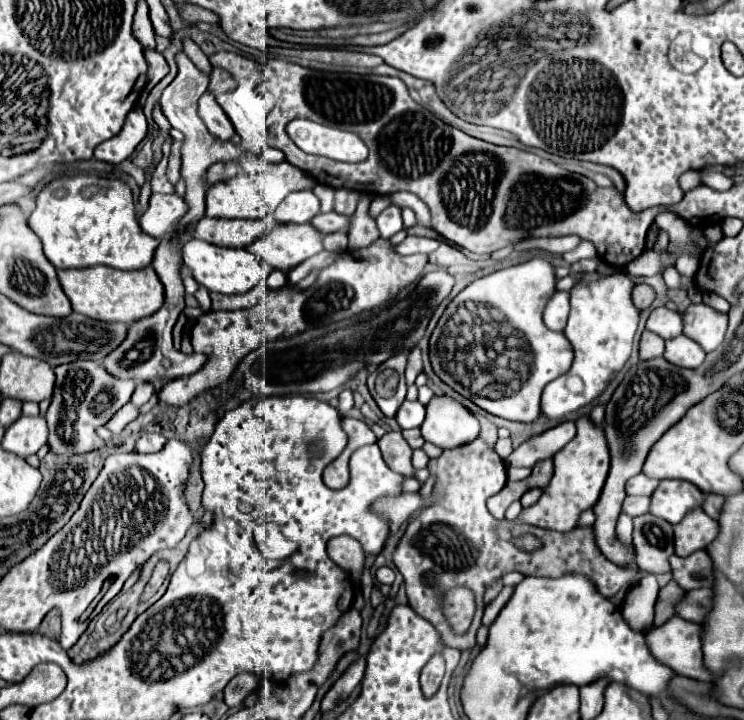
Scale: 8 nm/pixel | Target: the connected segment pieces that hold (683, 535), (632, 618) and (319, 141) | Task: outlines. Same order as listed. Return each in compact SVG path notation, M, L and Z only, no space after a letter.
M688 511L688 515L674 525L674 551L680 557L706 549L718 535L718 523L704 515L704 511Z
M646 575L636 585L632 585L628 595L624 597L620 613L624 615L624 621L632 625L632 629L646 633L652 627L658 589L660 587L656 583L656 577Z
M294 119L288 125L288 135L304 153L348 163L364 161L368 157L368 147L356 133L326 127L308 119Z

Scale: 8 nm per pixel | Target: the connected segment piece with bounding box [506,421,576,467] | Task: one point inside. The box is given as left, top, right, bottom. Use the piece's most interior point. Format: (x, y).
(547, 444)

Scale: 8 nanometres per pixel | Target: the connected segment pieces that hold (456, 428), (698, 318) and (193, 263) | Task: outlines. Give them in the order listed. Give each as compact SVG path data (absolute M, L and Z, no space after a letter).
M432 397L426 405L426 419L420 425L422 437L440 449L452 449L478 437L478 419L452 397Z
M706 303L690 305L682 313L682 321L684 321L682 333L688 335L692 341L700 343L700 347L704 347L706 353L714 351L724 341L728 315L708 307Z
M190 239L182 247L182 261L200 285L204 285L208 291L216 291L216 293L224 293L224 295L246 293L266 277L264 267L256 261L256 257L250 251L226 249L226 247L210 245L210 243L204 243L204 241L198 241L198 239Z

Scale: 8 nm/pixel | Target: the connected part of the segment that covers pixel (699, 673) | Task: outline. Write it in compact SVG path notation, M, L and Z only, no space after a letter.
M674 615L664 625L654 627L646 633L646 647L654 659L658 659L662 665L670 667L676 675L684 675L684 677L698 679L698 681L712 681L714 675L710 675L710 671L702 663L700 635L702 635L702 627L698 623L690 623L690 621L684 621L678 615Z

